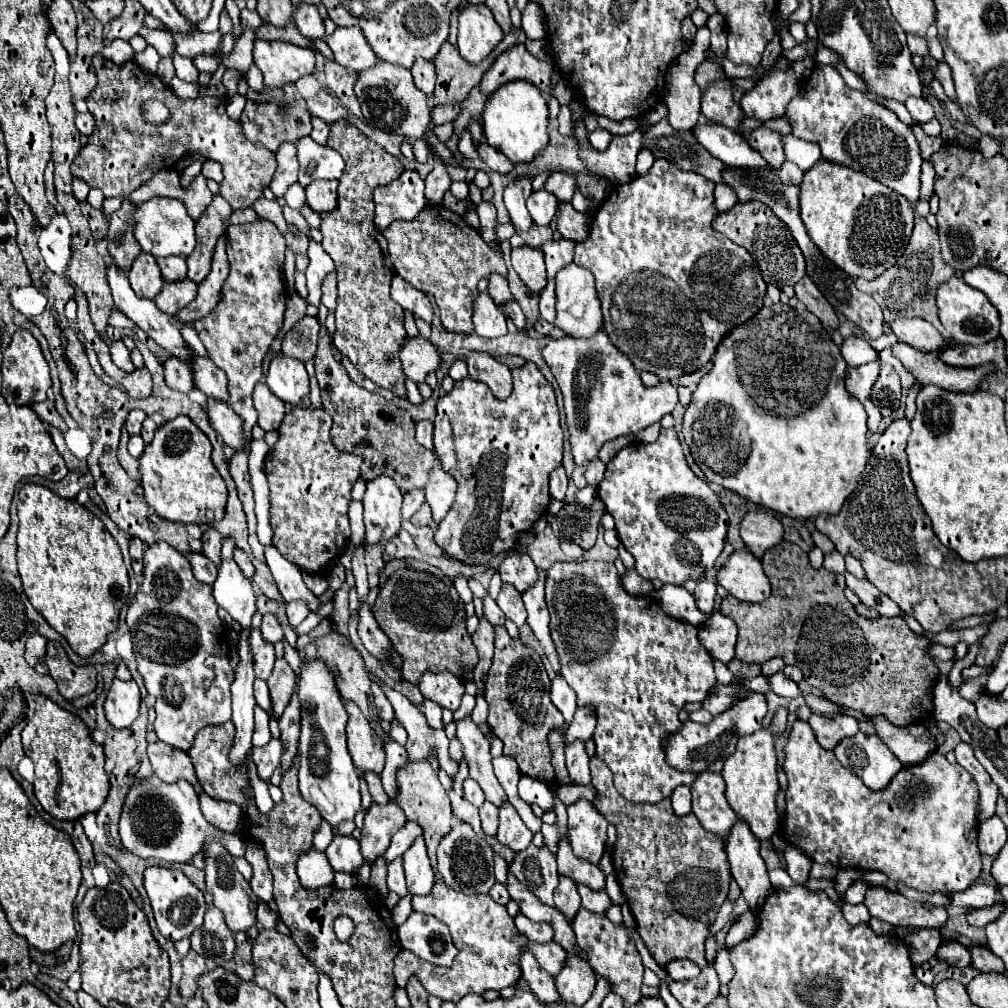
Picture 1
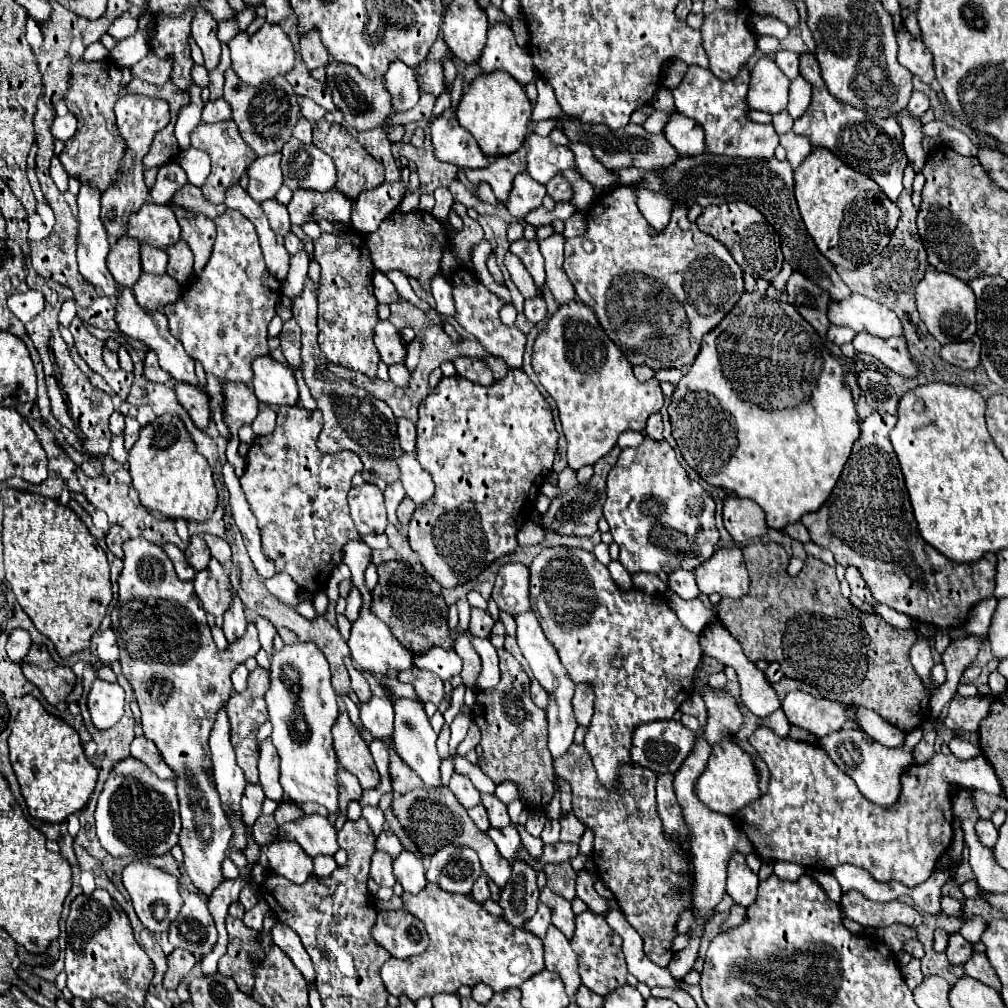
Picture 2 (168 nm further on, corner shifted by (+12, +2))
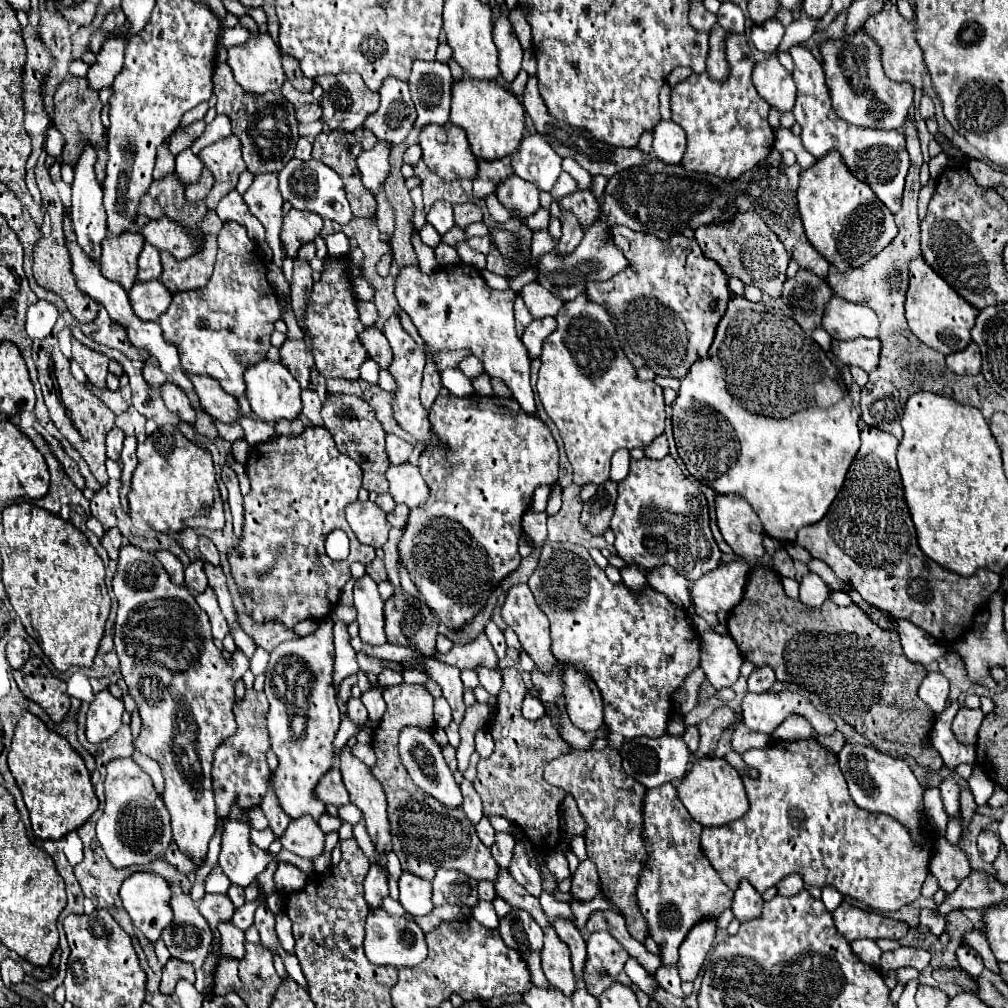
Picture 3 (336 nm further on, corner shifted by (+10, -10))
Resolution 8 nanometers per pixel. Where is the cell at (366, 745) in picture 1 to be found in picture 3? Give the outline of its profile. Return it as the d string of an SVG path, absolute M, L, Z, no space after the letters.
M348 746L340 754L340 770L350 802L360 808L366 830L376 844L376 852L390 852L390 824L386 818L386 796L382 786L378 786L378 780L370 774L370 768L350 754Z

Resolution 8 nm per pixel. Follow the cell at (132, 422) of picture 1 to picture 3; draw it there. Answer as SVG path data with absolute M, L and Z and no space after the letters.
M112 428L106 436L106 454L108 458L118 462L118 454L122 450L122 442L124 442L124 432L120 428Z

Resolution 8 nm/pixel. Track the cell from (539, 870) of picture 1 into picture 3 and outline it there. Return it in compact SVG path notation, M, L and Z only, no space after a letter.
M512 910L510 916L500 920L500 934L508 948L516 948L528 964L530 982L536 988L550 986L540 968L540 950L542 950L542 928L522 910Z

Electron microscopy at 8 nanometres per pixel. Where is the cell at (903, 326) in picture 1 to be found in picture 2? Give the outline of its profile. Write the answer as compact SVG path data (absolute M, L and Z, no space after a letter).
M852 294L844 302L830 302L828 320L836 326L850 326L856 332L868 332L878 338L904 336L900 318L892 310L860 294Z

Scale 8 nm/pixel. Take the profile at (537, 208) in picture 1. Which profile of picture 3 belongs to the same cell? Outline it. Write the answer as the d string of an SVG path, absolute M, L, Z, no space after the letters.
M514 174L498 184L496 196L504 206L510 206L510 210L514 210L522 220L526 220L530 214L534 214L540 208L538 186Z

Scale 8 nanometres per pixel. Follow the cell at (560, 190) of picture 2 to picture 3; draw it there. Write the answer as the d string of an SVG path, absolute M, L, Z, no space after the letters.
M578 190L578 192L568 194L562 200L558 200L558 204L560 204L560 208L572 210L584 228L592 226L602 214L600 202L596 200L596 196L592 192L580 192Z

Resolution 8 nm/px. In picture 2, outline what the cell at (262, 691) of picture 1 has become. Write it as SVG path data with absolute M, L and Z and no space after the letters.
M238 664L236 670L232 672L232 684L236 692L244 692L246 690L246 678L248 678L248 670L244 664Z

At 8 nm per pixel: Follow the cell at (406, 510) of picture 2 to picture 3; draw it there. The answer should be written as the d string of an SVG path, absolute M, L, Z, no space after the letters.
M396 506L396 510L394 512L390 512L388 514L388 522L392 524L392 526L396 526L396 528L404 528L404 524L406 524L406 518L408 518L408 508L406 506Z

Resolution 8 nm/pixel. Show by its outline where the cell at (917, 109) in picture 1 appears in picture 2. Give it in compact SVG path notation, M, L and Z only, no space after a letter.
M912 92L912 96L910 96L910 102L908 102L908 112L912 114L912 116L916 116L916 118L920 118L926 110L930 108L930 102L928 102L928 98L922 94L922 92Z

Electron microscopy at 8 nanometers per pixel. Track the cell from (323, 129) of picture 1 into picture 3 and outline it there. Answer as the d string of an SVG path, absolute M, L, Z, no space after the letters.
M300 138L298 144L296 144L296 150L294 150L294 158L298 160L310 160L310 150L312 150L312 142L308 138Z

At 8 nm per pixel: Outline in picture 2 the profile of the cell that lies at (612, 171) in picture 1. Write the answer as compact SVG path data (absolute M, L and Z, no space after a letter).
M528 134L528 174L540 182L546 184L552 176L556 176L560 170L568 170L576 166L576 156L568 146L556 146L550 138L542 138L538 134Z

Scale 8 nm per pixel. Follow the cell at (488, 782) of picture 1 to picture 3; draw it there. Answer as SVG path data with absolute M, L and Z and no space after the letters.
M496 834L496 842L494 842L494 846L490 848L492 850L492 856L494 856L494 860L496 860L496 864L500 866L500 868L508 868L510 866L510 862L512 862L512 858L514 858L514 838L510 836L510 834Z

